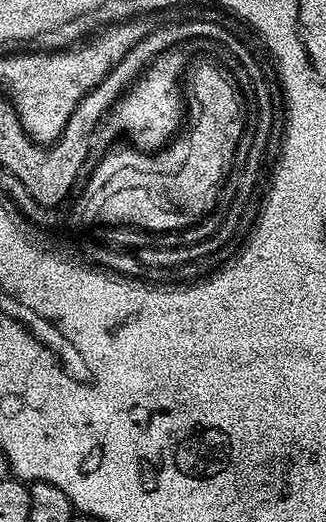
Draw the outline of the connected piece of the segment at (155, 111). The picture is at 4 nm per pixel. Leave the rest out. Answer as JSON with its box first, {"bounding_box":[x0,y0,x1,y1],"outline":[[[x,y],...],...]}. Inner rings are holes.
{"bounding_box":[82,40,201,177],"outline":[[[184,40],[175,46],[163,50],[151,60],[148,66],[141,72],[140,78],[117,99],[116,113],[110,119],[108,117],[98,125],[94,137],[90,155],[82,165],[82,177],[90,177],[97,167],[94,161],[102,155],[102,151],[110,151],[112,146],[108,144],[112,135],[121,136],[116,129],[121,129],[125,136],[130,137],[129,142],[139,151],[159,151],[169,145],[179,134],[186,115],[186,100],[183,96],[182,76],[187,72],[191,64],[192,55],[196,54],[201,43],[199,40]],[[116,127],[116,129],[112,129]]]}

